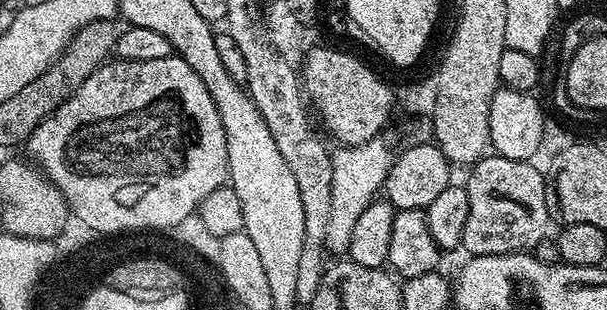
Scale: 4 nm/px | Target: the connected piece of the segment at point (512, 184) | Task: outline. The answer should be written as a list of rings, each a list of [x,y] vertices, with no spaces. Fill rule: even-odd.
[[[486,155],[468,170],[469,181],[464,182],[464,187],[469,210],[460,243],[460,248],[466,249],[466,254],[482,257],[532,251],[550,236],[551,218],[545,194],[547,177],[533,164],[532,160],[516,161]]]

